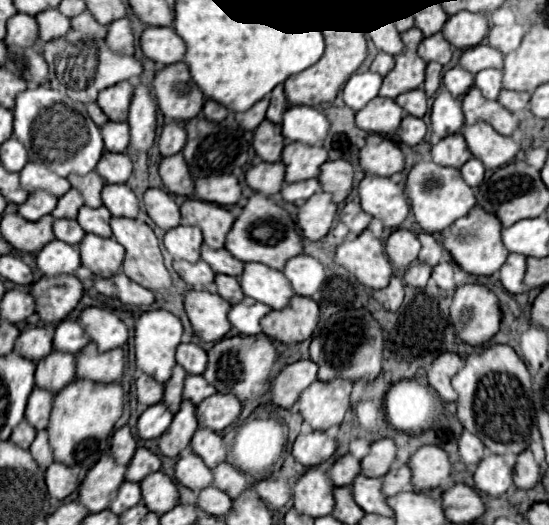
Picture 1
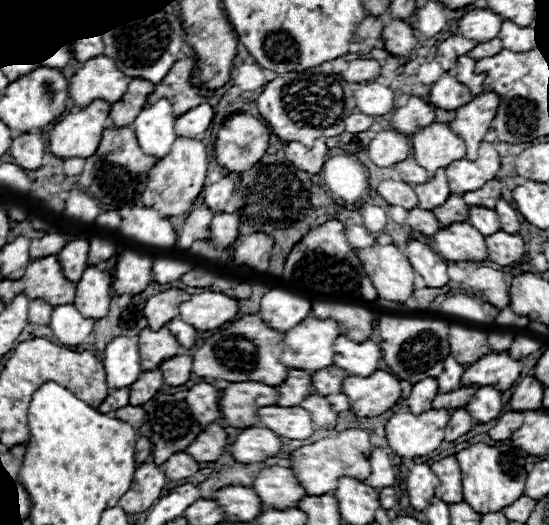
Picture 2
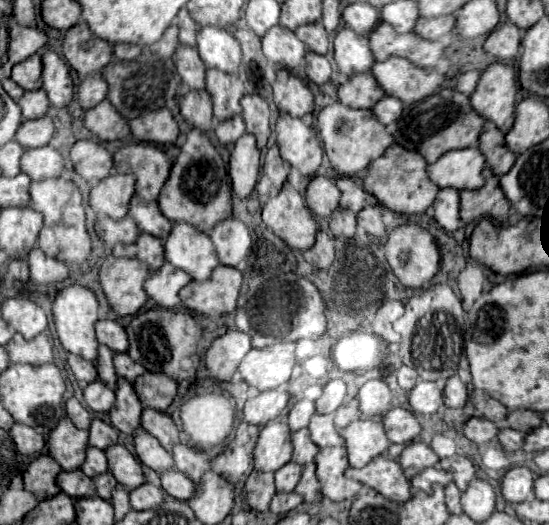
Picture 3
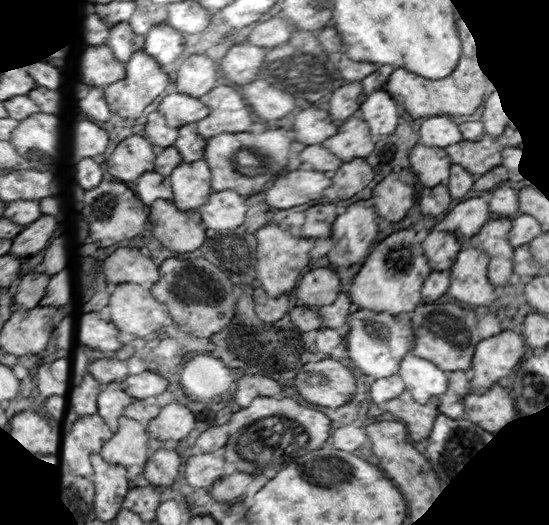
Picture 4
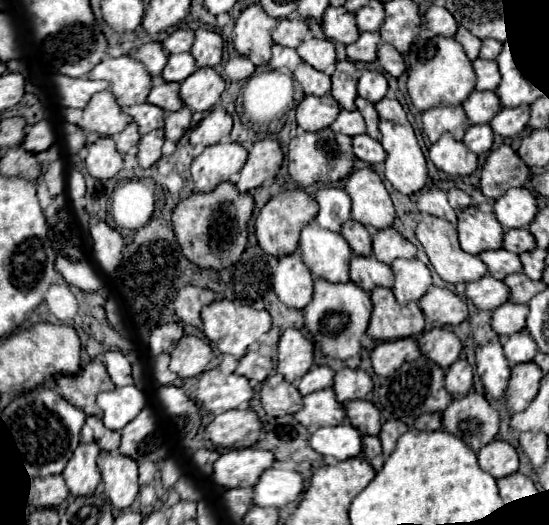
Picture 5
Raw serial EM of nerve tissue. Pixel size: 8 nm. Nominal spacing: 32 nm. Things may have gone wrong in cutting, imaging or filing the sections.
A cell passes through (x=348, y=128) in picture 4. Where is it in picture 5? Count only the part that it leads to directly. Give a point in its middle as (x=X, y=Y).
(x=320, y=411)

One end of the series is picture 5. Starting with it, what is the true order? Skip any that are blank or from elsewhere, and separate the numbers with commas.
5, 4, 1, 3, 2

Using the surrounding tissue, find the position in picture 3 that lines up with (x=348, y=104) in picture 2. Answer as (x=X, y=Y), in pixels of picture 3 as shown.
(x=427, y=373)

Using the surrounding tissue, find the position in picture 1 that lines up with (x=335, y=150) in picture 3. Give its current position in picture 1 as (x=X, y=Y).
(x=422, y=206)

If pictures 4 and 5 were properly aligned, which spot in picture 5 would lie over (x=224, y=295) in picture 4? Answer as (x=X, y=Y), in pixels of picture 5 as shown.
(x=209, y=257)

